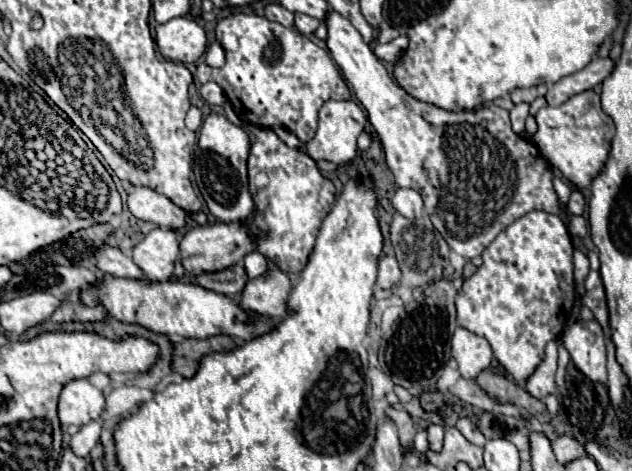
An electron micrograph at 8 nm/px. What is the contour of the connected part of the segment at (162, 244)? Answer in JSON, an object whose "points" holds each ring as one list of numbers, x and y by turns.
{"points":[[154,228,134,246,134,262,152,282,168,282,178,258,178,234,166,228]]}

